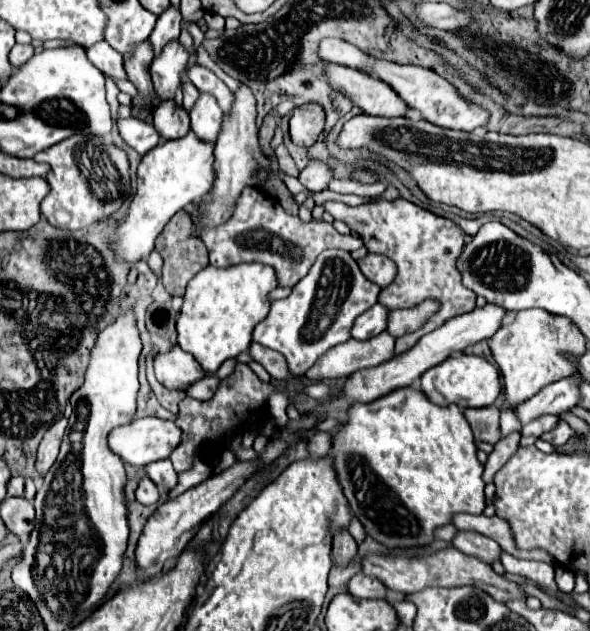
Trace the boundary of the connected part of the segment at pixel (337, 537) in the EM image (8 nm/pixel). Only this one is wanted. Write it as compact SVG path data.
M347 527L337 529L333 535L333 557L337 565L347 565L349 561L353 561L357 553L357 541L353 539L353 535L349 533Z

